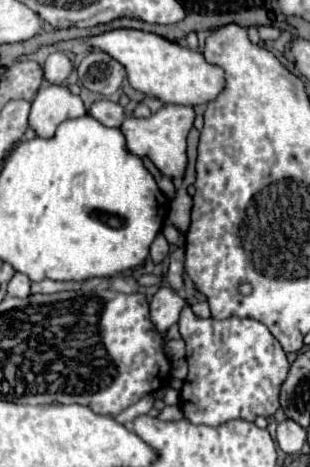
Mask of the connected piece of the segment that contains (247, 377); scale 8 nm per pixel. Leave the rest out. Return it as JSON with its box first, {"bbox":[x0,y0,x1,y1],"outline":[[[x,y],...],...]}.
{"bbox":[179,307,289,427],"outline":[[[191,307],[179,317],[179,331],[187,343],[189,375],[179,391],[179,407],[183,417],[197,425],[219,427],[233,419],[255,421],[255,417],[271,417],[279,409],[279,389],[289,373],[289,361],[271,335],[271,331],[255,319],[201,319]]]}

